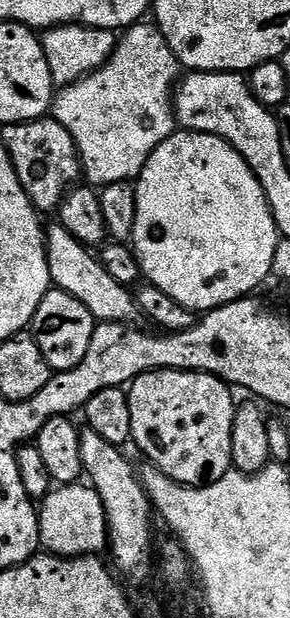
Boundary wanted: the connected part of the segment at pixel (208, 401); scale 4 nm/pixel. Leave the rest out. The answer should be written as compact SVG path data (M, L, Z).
M154 370L148 374L143 374L134 382L130 383L127 390L129 400L129 416L131 417L131 442L141 453L144 454L146 461L152 466L156 466L165 476L169 476L180 486L208 486L211 482L221 480L232 470L231 449L233 448L233 416L237 409L237 402L231 399L233 394L232 387L222 382L220 378L215 378L212 374L197 374L193 370Z

